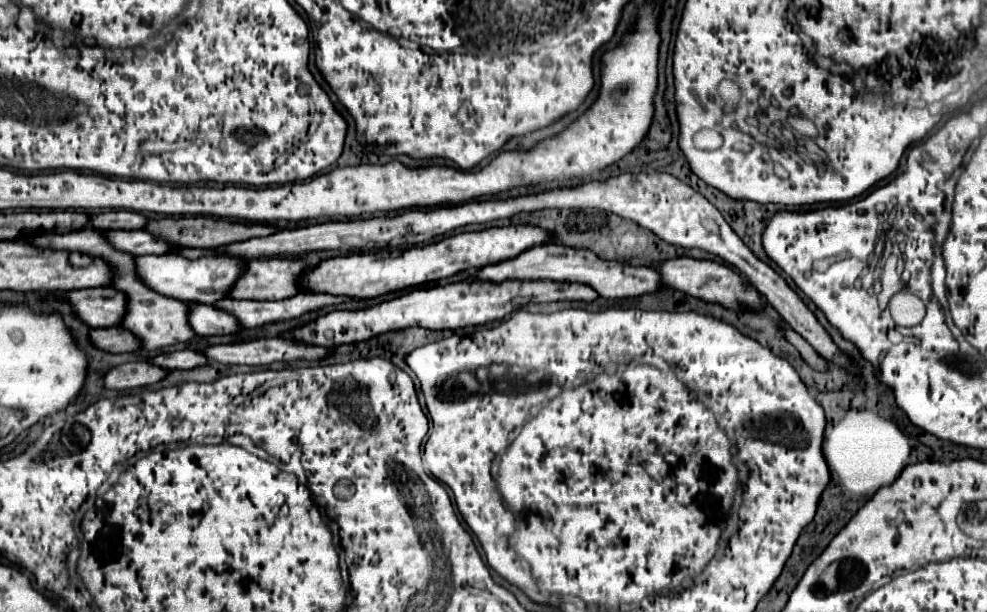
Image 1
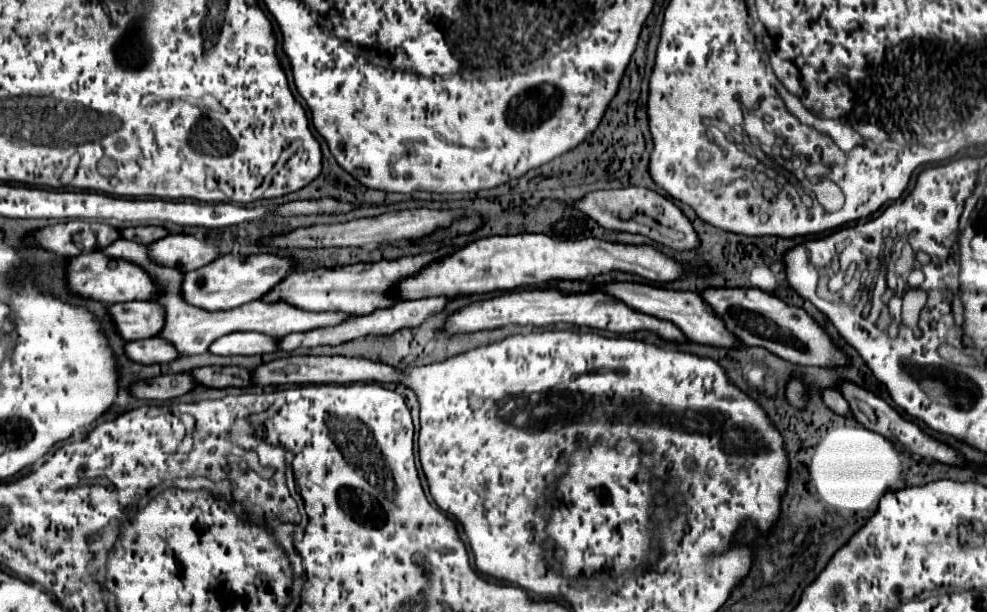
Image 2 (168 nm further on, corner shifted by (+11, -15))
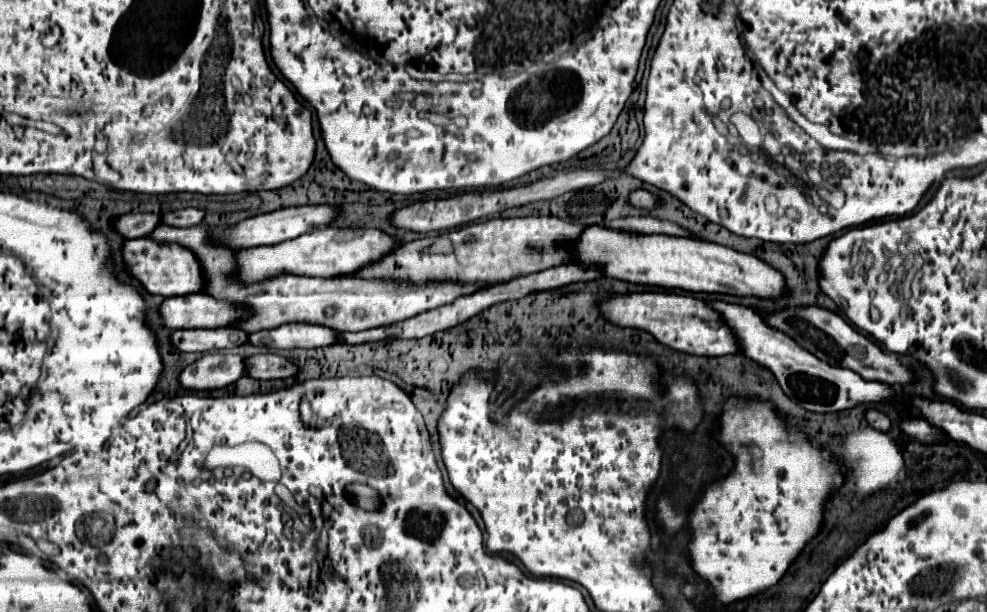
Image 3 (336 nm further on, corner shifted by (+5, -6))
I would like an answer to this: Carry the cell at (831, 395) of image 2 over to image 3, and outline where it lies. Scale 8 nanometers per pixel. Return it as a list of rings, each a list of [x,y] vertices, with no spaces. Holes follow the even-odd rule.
[[[866,409],[866,411],[864,411],[864,417],[866,417],[866,421],[868,421],[872,427],[876,427],[876,429],[884,429],[884,431],[890,431],[890,429],[892,429],[890,419],[888,419],[882,411],[878,411],[878,409]]]

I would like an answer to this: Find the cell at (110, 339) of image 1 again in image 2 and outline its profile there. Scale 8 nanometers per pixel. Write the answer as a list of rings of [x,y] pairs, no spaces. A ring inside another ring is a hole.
[[[146,338],[146,340],[134,340],[126,344],[126,354],[134,362],[140,364],[156,364],[156,362],[172,362],[180,358],[182,354],[170,344],[170,340],[164,338]]]

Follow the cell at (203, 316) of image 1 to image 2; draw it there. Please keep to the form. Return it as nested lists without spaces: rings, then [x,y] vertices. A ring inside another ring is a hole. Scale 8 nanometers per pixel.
[[[232,332],[228,336],[222,336],[210,346],[212,354],[218,356],[254,356],[254,354],[270,354],[278,350],[278,338],[266,336],[258,332]]]

